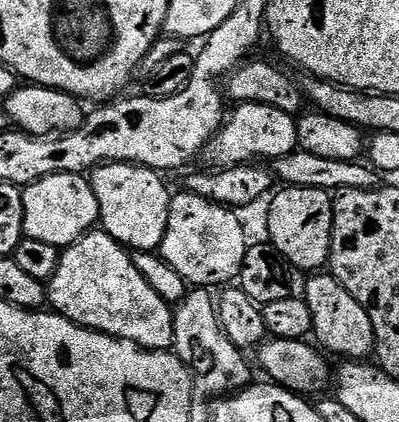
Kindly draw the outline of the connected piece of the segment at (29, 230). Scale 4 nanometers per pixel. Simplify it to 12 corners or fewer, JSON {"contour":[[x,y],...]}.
{"contour":[[83,174],[26,185],[23,234],[59,249],[99,224]]}

